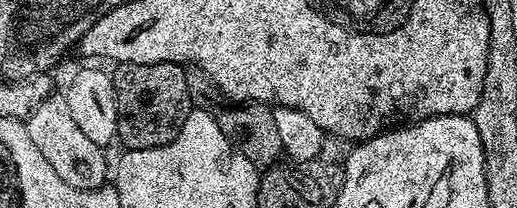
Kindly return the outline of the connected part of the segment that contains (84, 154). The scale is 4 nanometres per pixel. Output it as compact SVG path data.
M64 93L50 94L47 100L43 100L43 104L39 104L39 108L29 113L28 118L24 119L24 124L27 128L27 136L31 136L35 148L39 148L47 164L51 164L51 168L55 168L55 173L62 180L67 180L67 184L80 190L95 190L106 185L106 151L99 144L93 143L89 137L83 136L79 124L75 124L75 119L71 117L71 112L67 108Z

